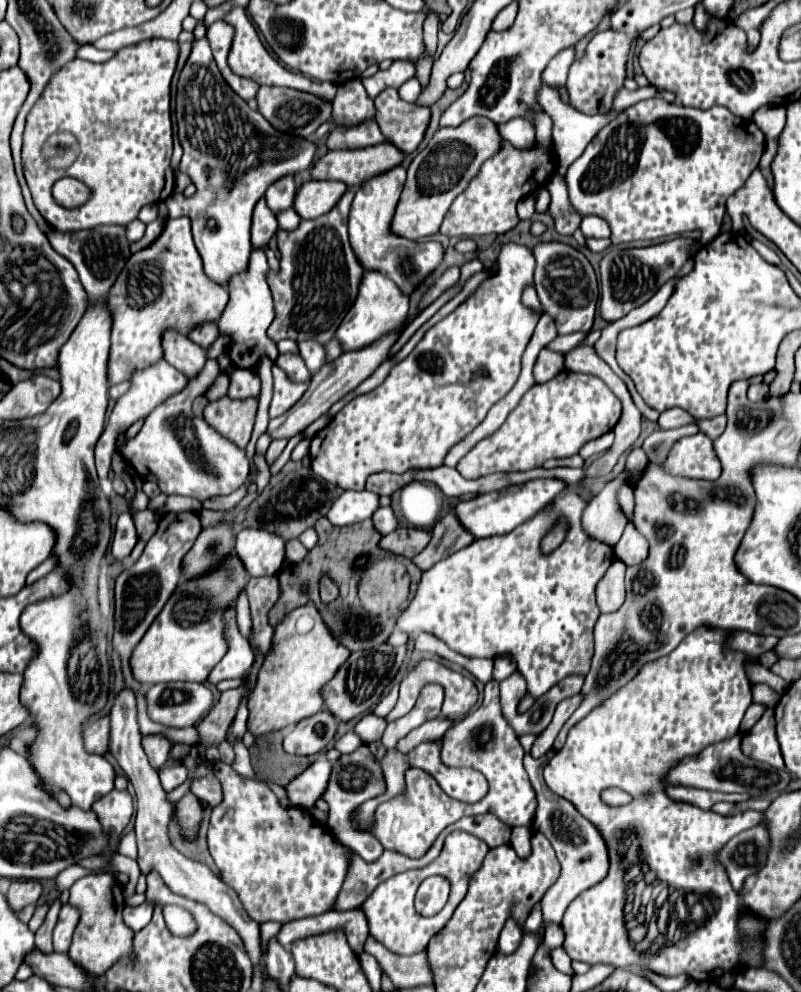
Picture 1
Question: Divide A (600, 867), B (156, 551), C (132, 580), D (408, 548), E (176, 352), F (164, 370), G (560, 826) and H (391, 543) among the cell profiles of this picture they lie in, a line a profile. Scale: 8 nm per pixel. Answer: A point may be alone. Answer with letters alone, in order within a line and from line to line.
A G
B C
D H
E
F

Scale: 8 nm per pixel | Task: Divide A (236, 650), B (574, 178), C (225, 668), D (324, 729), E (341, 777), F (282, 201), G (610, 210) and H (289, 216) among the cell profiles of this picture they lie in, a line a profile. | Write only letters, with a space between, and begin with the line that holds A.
A C
B G
D
E
F
H

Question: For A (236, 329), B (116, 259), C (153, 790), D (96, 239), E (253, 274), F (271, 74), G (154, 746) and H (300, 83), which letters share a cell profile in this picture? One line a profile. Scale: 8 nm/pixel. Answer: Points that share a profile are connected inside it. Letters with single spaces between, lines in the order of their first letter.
A E
B D
C
F H
G

